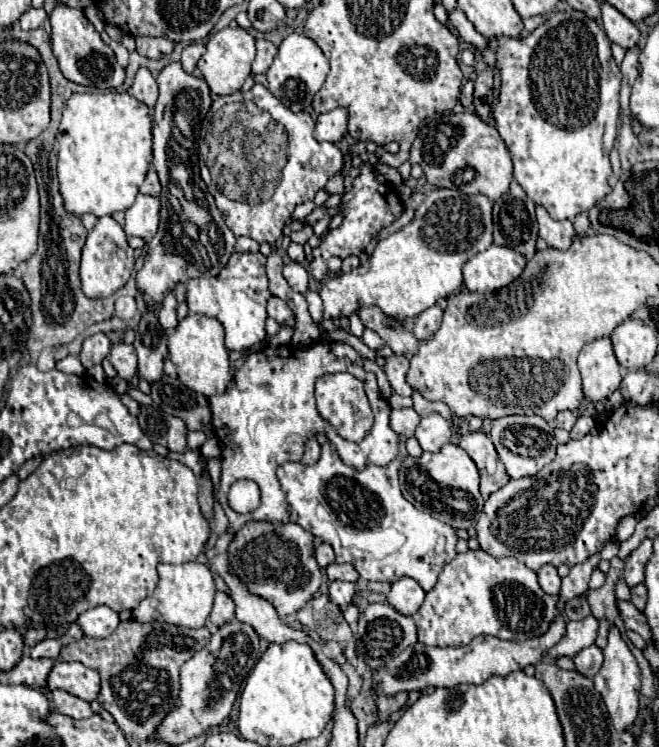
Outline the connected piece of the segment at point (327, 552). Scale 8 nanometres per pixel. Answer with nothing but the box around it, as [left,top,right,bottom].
[316,543,334,569]

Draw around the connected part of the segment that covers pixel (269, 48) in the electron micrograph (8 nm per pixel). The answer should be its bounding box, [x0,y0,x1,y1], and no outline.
[252,39,278,75]

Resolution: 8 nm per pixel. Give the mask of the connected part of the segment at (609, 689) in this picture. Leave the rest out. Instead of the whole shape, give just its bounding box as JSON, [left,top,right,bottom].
[594,625,640,731]

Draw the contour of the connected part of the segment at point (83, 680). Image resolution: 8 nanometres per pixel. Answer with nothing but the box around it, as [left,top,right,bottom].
[46,659,100,701]

